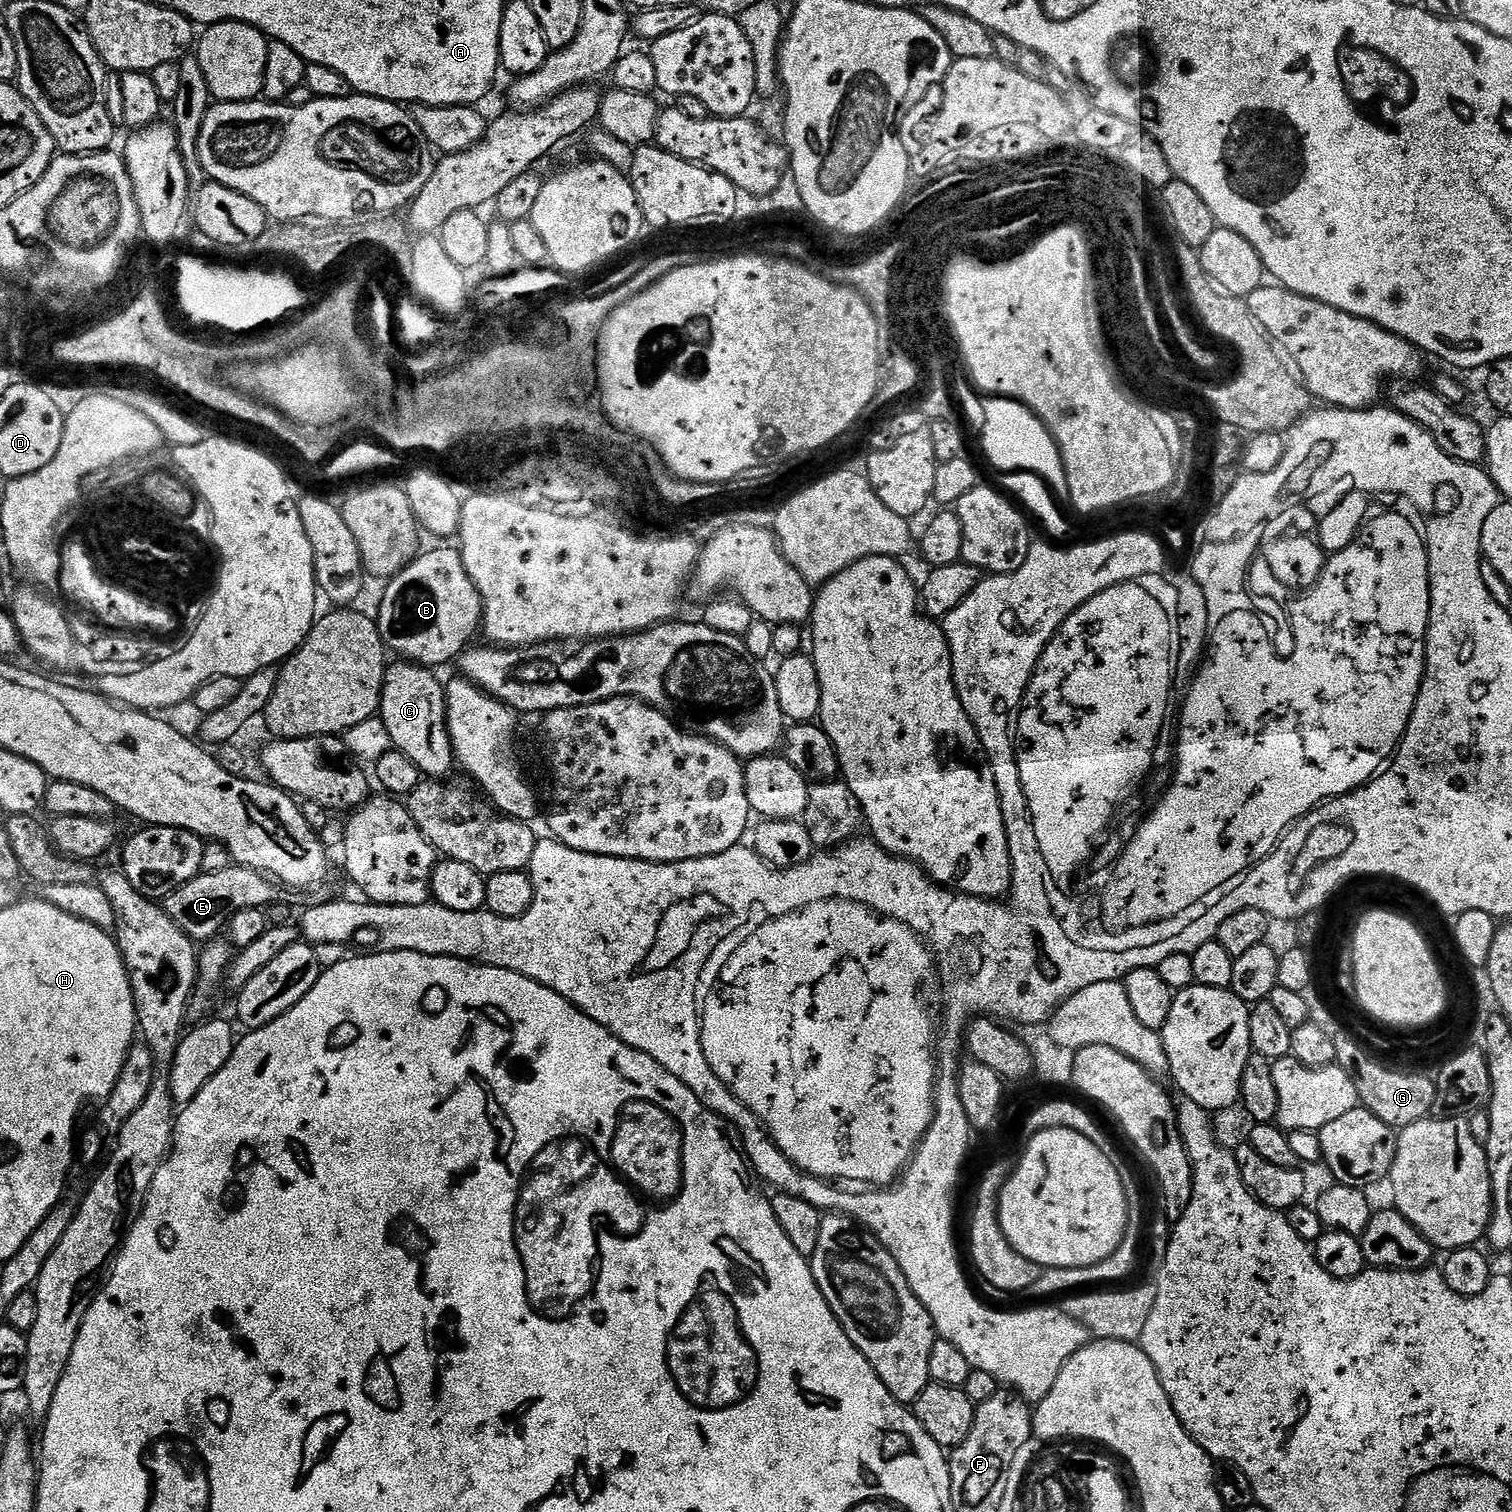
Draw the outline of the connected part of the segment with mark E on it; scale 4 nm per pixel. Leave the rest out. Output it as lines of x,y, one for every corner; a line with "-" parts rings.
233,863
217,872
201,871
190,882
176,888
165,896
162,907
167,916
175,922
194,942
215,940
221,935
229,918
238,910
247,908
267,909
268,904
280,900
281,885
264,873

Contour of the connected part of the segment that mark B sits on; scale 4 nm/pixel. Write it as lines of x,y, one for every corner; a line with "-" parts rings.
455,547
421,551
416,559
409,562
397,576
391,577
385,584
388,585
385,586
384,597
380,600
380,616
375,617
375,622
380,627
385,649
389,653
397,652
400,655
397,657
405,661
433,670
439,669
439,664
448,664
452,659
453,663
473,643
472,635
481,631
484,607

